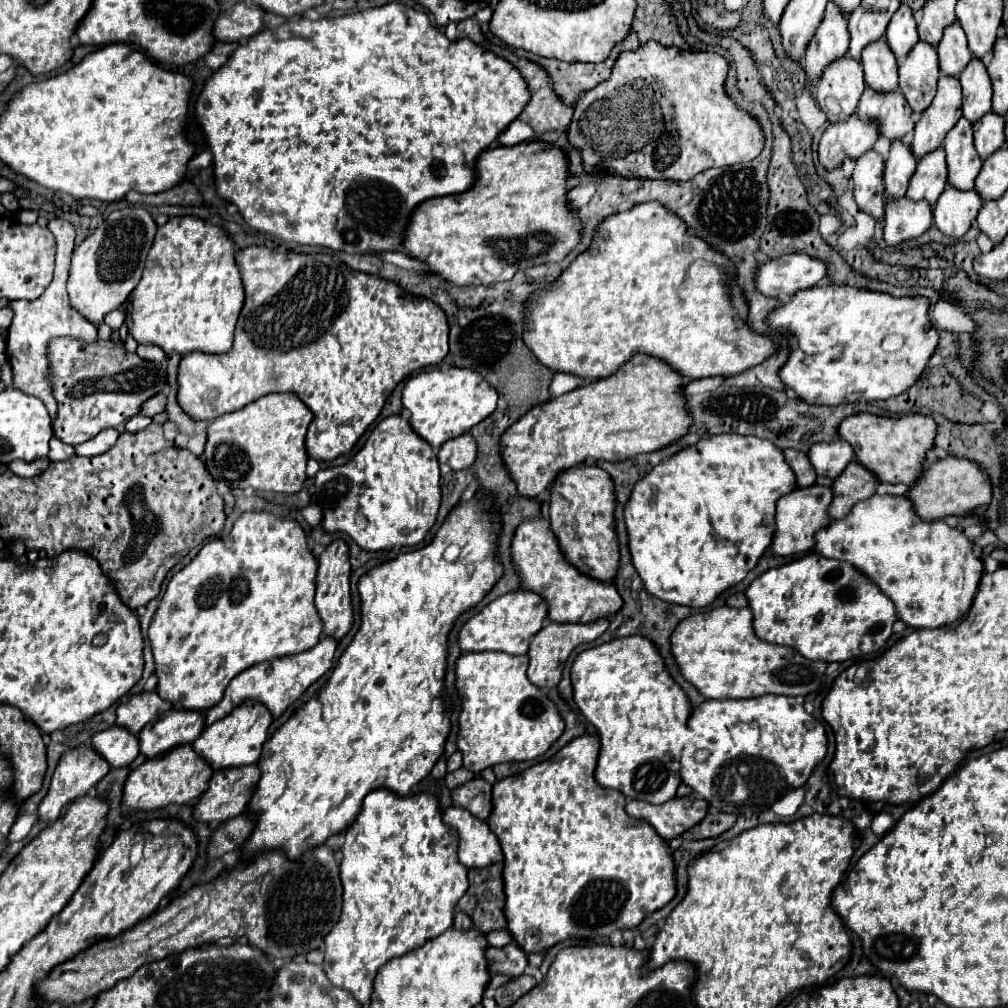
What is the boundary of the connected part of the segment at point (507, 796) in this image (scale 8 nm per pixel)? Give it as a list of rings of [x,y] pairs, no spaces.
[[[580,736],[566,744],[554,760],[536,764],[528,770],[524,770],[520,776],[508,776],[502,778],[494,784],[494,810],[488,818],[488,824],[492,832],[498,836],[502,850],[504,850],[504,892],[506,892],[506,918],[508,918],[508,930],[512,932],[514,940],[524,948],[524,952],[544,952],[552,948],[554,944],[566,940],[566,938],[596,938],[596,936],[610,936],[616,930],[626,930],[626,928],[636,928],[648,914],[664,908],[674,896],[676,896],[676,868],[674,868],[674,858],[668,848],[668,842],[658,836],[658,832],[652,828],[650,822],[646,820],[636,820],[626,814],[626,798],[620,792],[610,792],[604,790],[596,778],[596,762],[598,762],[598,750],[600,750],[600,740],[598,736]]]

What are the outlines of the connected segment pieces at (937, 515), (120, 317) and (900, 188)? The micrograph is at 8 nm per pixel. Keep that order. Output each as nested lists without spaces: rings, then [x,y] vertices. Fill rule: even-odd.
[[[948,456],[926,468],[916,488],[908,492],[908,498],[912,500],[918,516],[922,516],[924,520],[942,520],[950,514],[968,516],[974,510],[986,508],[992,502],[992,484],[982,464],[966,458]]]
[[[116,308],[116,310],[112,310],[112,312],[108,312],[106,316],[104,316],[104,322],[112,328],[112,330],[118,330],[120,328],[120,324],[124,322],[124,312],[120,310],[120,308]]]
[[[900,138],[892,142],[890,156],[886,158],[886,170],[884,170],[884,186],[886,186],[886,198],[902,198],[908,190],[908,182],[916,170],[916,156],[908,144],[904,144]]]

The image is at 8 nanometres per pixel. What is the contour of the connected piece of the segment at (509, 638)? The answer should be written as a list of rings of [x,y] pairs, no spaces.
[[[516,590],[516,592],[496,598],[482,612],[478,612],[474,618],[470,618],[462,626],[462,630],[458,634],[458,642],[460,642],[460,648],[466,652],[500,650],[500,652],[508,652],[508,654],[526,654],[532,636],[540,632],[546,616],[548,616],[548,606],[540,594],[530,592],[530,590]]]

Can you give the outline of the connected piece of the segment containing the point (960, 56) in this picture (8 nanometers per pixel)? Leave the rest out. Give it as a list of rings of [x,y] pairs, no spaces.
[[[954,22],[952,26],[948,26],[944,30],[944,36],[942,36],[940,44],[936,46],[936,50],[938,50],[938,58],[940,58],[940,70],[946,76],[954,76],[954,78],[960,76],[962,68],[972,58],[966,34],[958,22]]]

